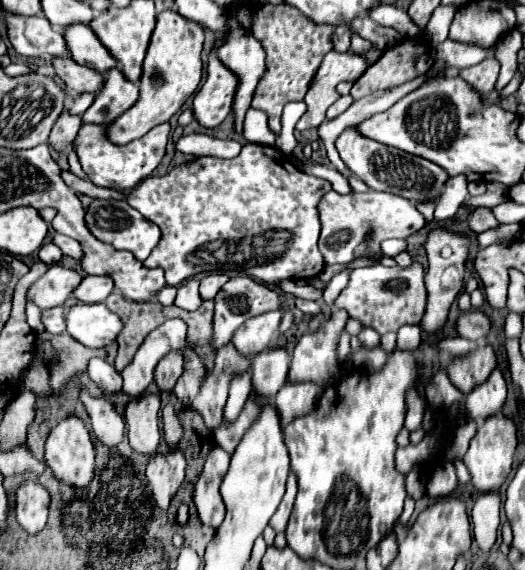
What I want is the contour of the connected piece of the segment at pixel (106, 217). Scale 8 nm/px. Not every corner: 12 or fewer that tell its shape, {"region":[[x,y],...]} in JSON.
{"region":[[94,200],[86,226],[140,262],[160,228],[126,200]]}

